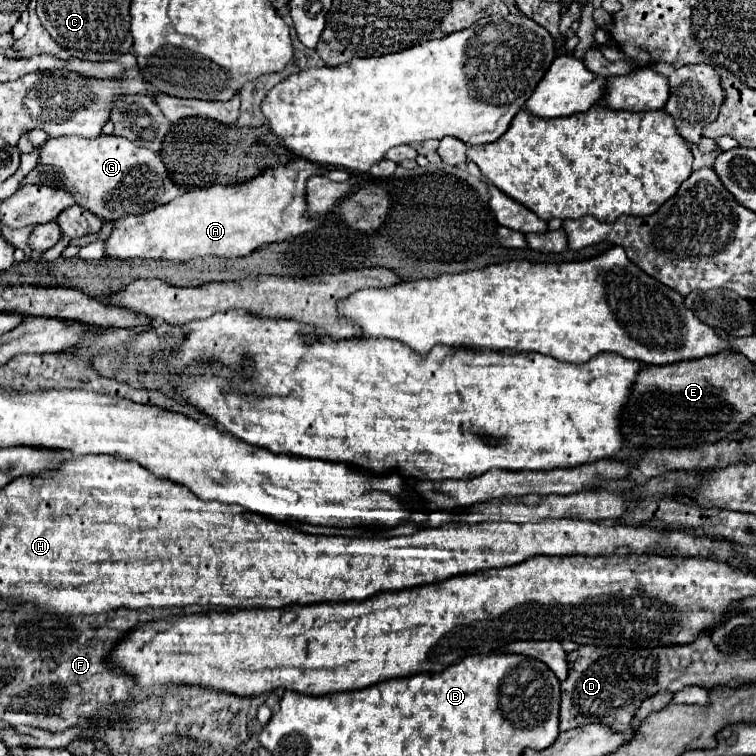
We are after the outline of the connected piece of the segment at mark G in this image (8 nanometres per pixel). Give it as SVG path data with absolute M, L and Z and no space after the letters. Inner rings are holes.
M98 135L94 139L82 139L82 137L48 139L42 145L40 165L20 181L20 187L24 187L24 185L46 185L46 187L66 189L74 195L78 205L90 209L92 213L96 213L104 221L118 221L118 219L122 219L130 213L136 213L136 215L138 213L148 213L148 211L152 211L160 205L170 203L172 199L176 199L178 195L188 191L188 187L176 185L168 177L168 169L162 163L158 153L154 153L146 147L138 147L130 139L122 139L122 137L116 137L116 135Z

